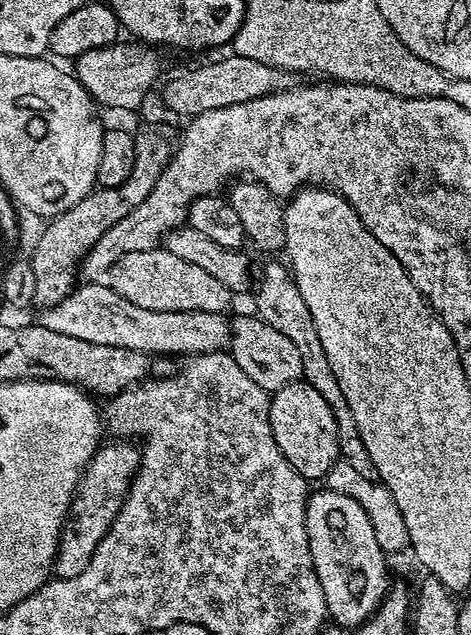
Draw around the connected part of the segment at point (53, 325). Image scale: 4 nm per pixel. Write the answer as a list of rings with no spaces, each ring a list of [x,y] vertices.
[[[86,282],[58,304],[41,313],[40,324],[56,334],[78,338],[97,346],[123,347],[124,350],[155,356],[208,356],[227,347],[230,328],[220,312],[152,312],[140,310],[121,300],[102,282]]]

